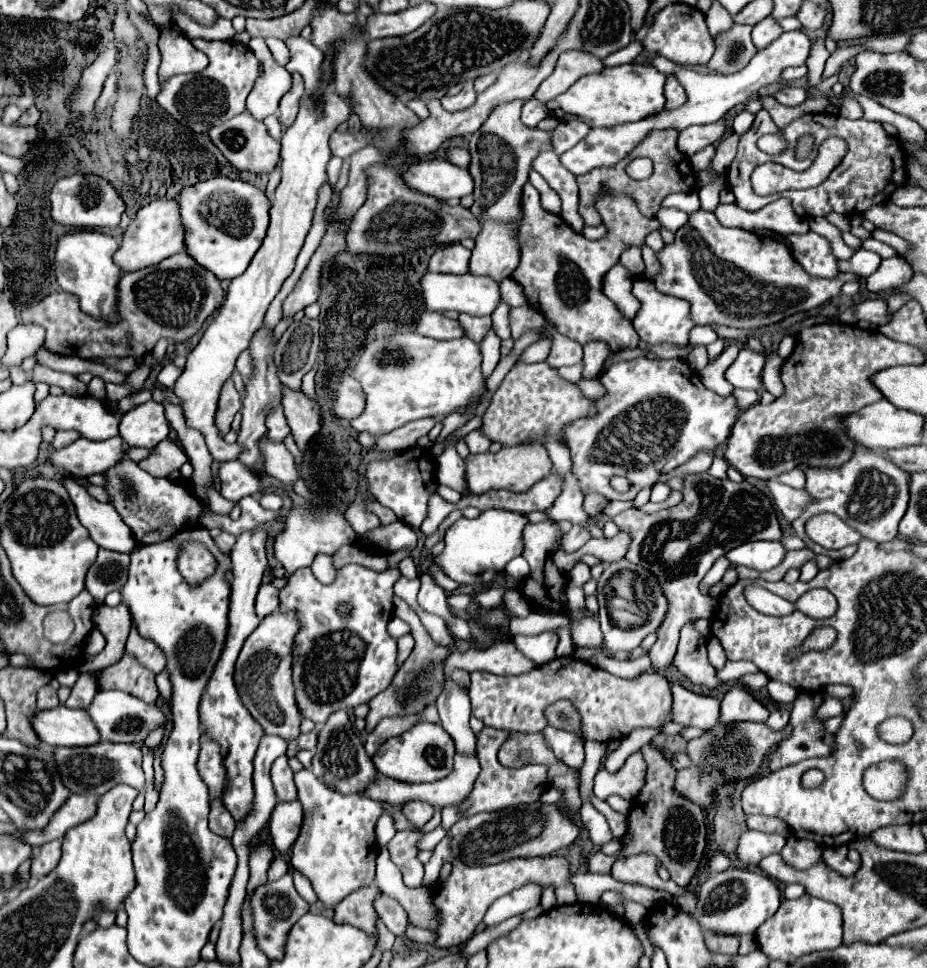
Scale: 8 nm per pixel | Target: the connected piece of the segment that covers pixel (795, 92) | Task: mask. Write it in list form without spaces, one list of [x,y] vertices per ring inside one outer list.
[[[782,87],[774,93],[774,99],[782,105],[800,105],[806,99],[806,91],[798,87]]]

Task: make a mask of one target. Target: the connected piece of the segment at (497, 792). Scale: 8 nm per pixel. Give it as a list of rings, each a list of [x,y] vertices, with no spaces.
[[[484,727],[482,733],[478,733],[478,761],[482,767],[480,775],[476,779],[476,785],[474,785],[468,801],[464,801],[464,805],[458,805],[456,809],[452,809],[452,807],[442,809],[442,823],[440,825],[444,827],[444,831],[450,831],[450,827],[458,819],[476,815],[480,811],[500,811],[500,809],[508,809],[512,805],[538,801],[540,795],[550,787],[546,765],[528,765],[528,767],[520,767],[520,769],[508,769],[498,763],[496,753],[500,749],[500,743],[504,743],[506,735],[510,735],[510,733],[512,732],[500,731],[494,727]]]

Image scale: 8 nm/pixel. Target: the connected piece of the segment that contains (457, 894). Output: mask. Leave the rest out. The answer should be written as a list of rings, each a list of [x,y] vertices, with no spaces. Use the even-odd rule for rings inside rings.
[[[548,855],[548,857],[518,857],[518,859],[508,859],[496,865],[480,865],[480,867],[468,867],[460,859],[452,861],[452,873],[448,879],[438,881],[432,885],[434,899],[432,903],[438,909],[438,919],[440,925],[434,931],[436,939],[430,943],[434,947],[456,947],[464,945],[480,925],[486,909],[502,895],[512,893],[514,889],[520,889],[528,883],[536,883],[542,889],[554,887],[558,905],[572,905],[576,903],[576,893],[574,885],[570,883],[570,863],[564,855]]]

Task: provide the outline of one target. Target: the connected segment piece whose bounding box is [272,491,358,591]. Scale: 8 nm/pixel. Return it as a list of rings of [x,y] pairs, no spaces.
[[[288,491],[292,501],[294,501],[294,511],[288,515],[286,519],[286,527],[284,531],[278,535],[276,543],[274,543],[274,555],[276,559],[282,563],[282,567],[286,569],[284,577],[278,577],[278,579],[272,579],[272,585],[280,591],[286,587],[290,575],[300,569],[300,567],[310,567],[312,559],[316,553],[326,553],[326,555],[332,555],[338,547],[346,545],[346,543],[358,543],[358,537],[356,533],[352,531],[350,523],[346,521],[346,517],[334,509],[328,509],[328,511],[320,511],[320,513],[312,513],[310,507],[304,505],[304,501],[300,499],[300,495],[296,495],[294,491]]]

